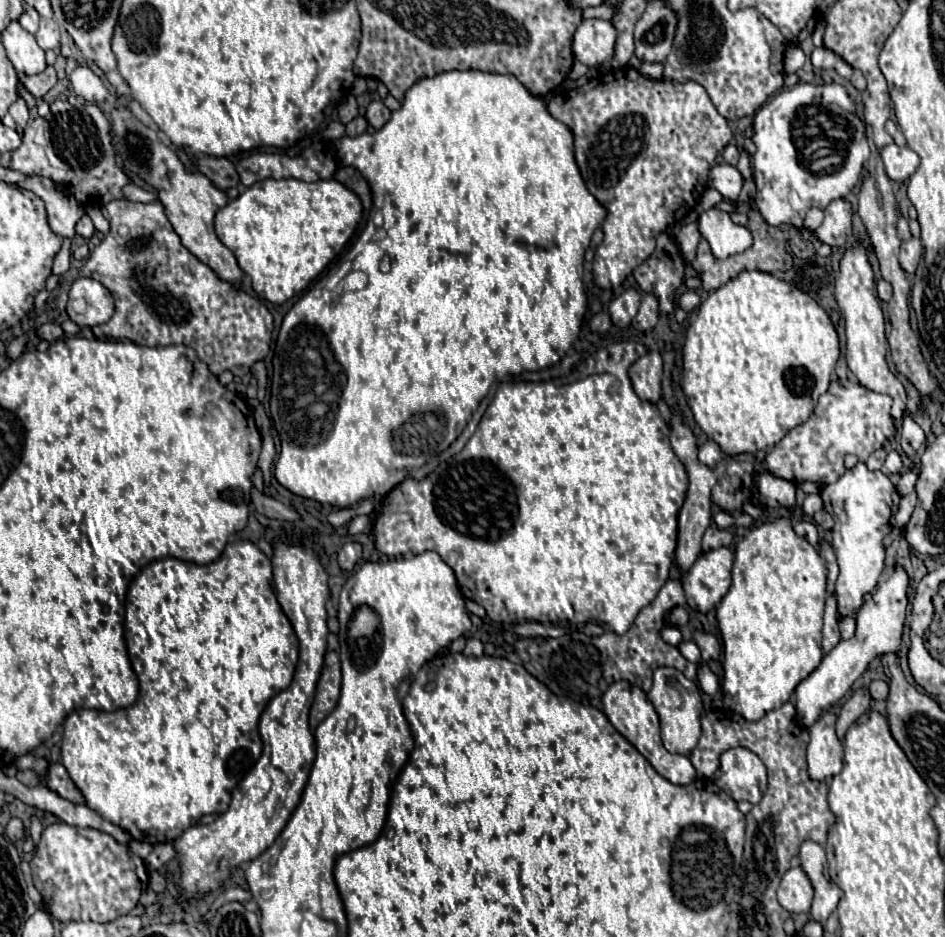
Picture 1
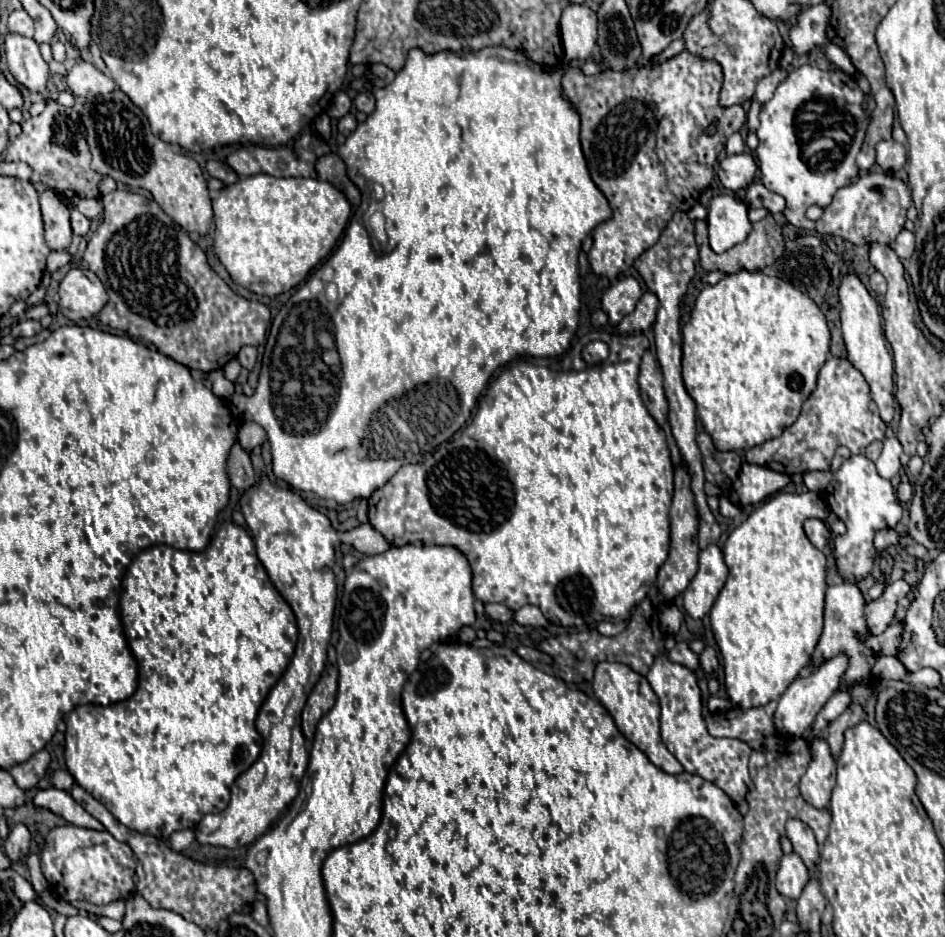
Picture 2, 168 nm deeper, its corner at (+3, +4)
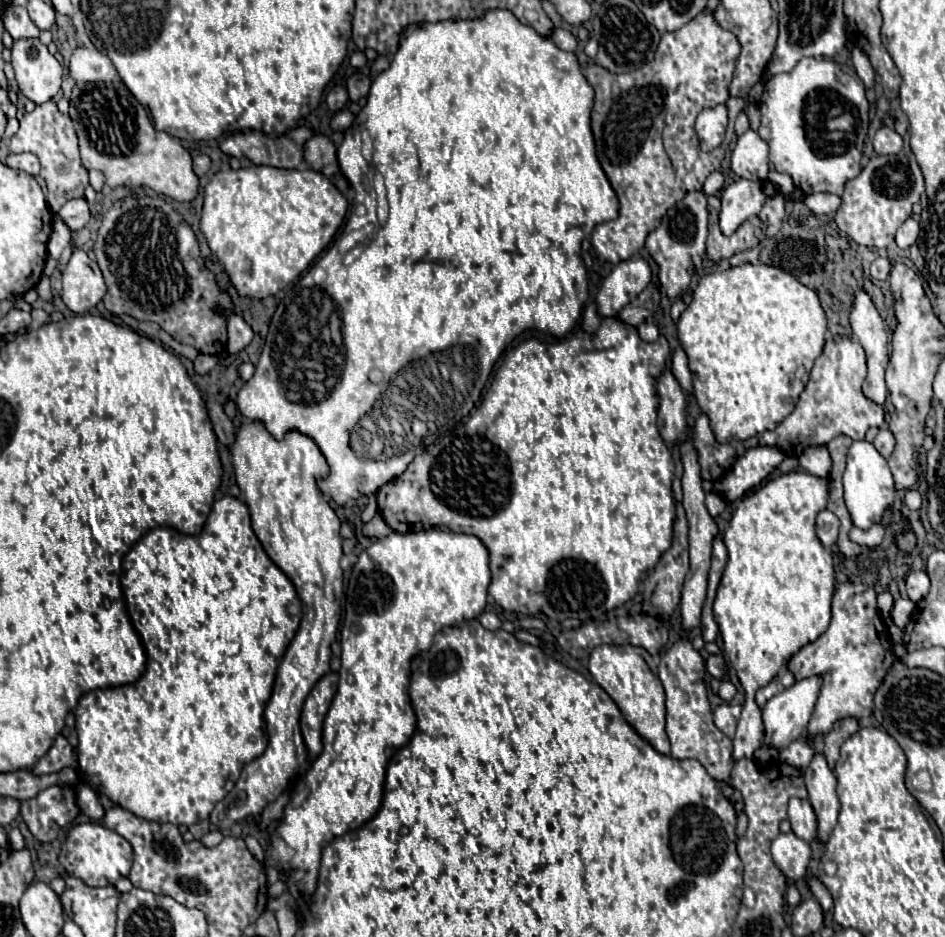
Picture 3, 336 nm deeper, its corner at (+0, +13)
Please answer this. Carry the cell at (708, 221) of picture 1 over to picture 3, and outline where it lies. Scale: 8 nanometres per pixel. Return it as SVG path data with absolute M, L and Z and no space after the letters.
M737 180L721 192L721 218L719 226L723 234L733 234L749 216L759 214L767 200L765 182L761 180Z

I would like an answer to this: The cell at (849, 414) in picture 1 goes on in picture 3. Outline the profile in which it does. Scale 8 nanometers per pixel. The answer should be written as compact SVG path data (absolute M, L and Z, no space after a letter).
M829 336L821 356L815 360L811 378L801 392L795 410L771 432L757 434L749 440L745 440L745 448L755 448L755 446L779 446L787 456L797 456L807 448L807 446L819 446L819 444L829 444L835 436L845 434L853 440L863 440L865 432L869 426L883 426L885 424L885 414L883 408L871 402L869 398L863 396L861 384L865 380L867 366L865 366L865 352L859 346L859 342L847 338L847 336Z

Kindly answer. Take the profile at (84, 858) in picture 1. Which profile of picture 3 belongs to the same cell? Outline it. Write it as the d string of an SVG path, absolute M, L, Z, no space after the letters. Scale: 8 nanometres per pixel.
M87 822L87 824L73 826L69 830L65 838L65 846L61 848L61 854L59 854L59 862L69 876L81 878L85 884L99 888L99 886L115 884L121 876L129 874L129 868L133 862L133 848L123 836L115 834L103 824Z

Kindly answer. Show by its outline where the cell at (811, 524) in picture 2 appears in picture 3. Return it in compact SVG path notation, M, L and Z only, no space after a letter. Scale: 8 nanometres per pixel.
M829 510L819 512L819 516L817 516L817 536L819 536L821 544L825 548L831 548L837 542L837 534L839 534L839 518Z

